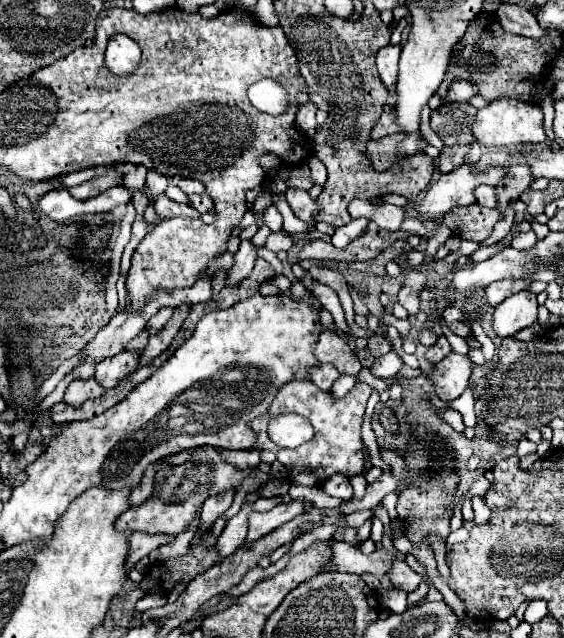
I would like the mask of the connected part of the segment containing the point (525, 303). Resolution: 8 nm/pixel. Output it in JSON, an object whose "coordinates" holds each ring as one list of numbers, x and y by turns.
{"coordinates":[[519,291,507,297,499,307,495,307,495,331,501,337,511,337,513,333,529,327,537,319,537,307,537,295,531,291]]}

